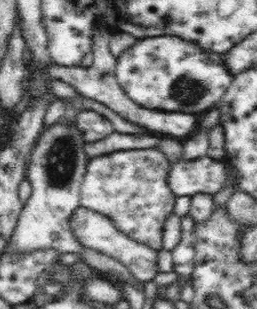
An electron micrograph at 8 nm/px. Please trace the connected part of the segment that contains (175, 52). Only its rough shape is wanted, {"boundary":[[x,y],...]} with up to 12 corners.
{"boundary":[[177,36],[138,40],[115,59],[141,107],[197,113],[234,77],[224,55]]}

